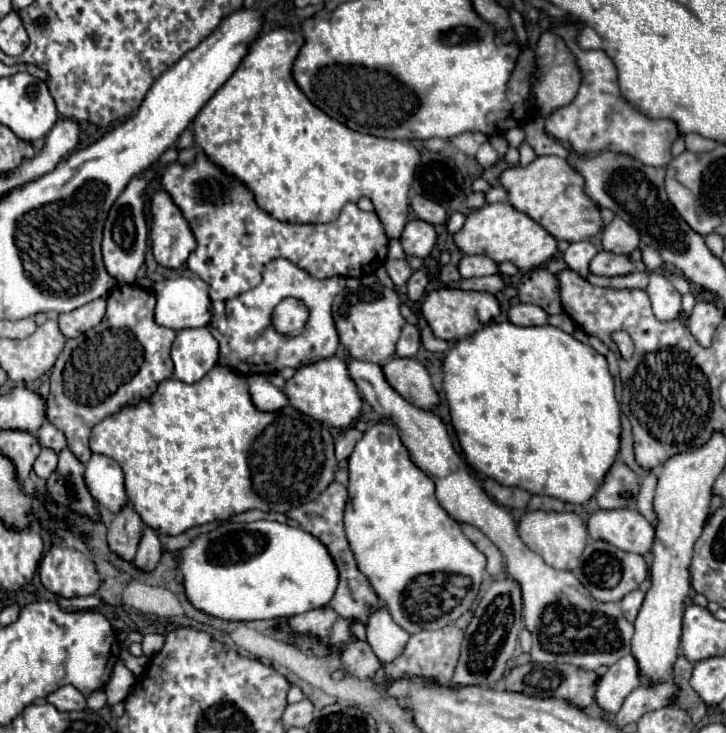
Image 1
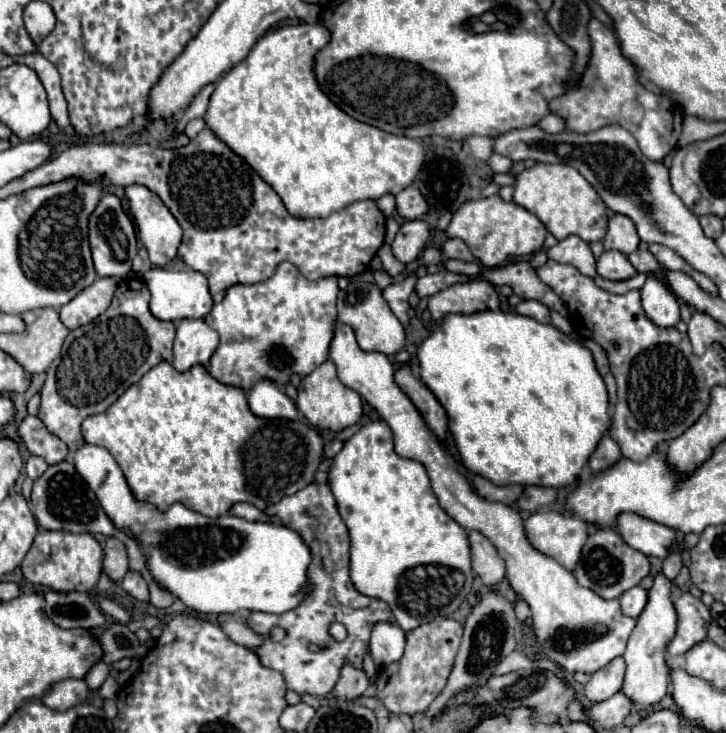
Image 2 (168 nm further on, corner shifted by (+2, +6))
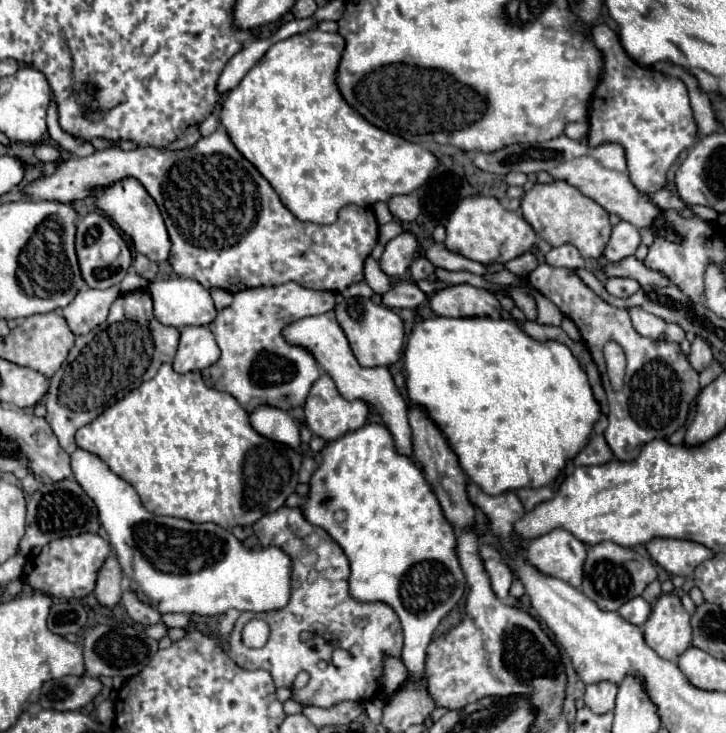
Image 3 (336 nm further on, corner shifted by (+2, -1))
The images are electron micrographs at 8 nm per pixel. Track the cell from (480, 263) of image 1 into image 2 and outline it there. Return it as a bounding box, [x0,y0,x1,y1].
[441,239,475,261]

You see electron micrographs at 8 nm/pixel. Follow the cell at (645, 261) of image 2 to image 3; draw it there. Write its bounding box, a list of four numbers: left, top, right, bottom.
[601,256,669,286]

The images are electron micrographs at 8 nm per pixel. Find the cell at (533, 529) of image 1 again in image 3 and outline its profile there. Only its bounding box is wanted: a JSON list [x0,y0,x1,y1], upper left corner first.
[527,530,587,588]

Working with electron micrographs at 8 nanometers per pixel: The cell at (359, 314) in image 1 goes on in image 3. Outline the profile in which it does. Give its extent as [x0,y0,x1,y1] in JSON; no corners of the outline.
[337,298,405,368]

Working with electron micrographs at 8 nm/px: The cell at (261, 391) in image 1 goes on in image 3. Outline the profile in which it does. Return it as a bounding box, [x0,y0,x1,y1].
[251,406,299,450]

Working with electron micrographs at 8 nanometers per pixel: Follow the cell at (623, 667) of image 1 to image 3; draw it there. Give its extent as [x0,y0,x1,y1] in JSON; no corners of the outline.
[585,682,617,714]

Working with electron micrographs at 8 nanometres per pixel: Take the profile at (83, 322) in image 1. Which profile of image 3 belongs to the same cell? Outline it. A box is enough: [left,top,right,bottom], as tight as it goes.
[61,286,121,334]

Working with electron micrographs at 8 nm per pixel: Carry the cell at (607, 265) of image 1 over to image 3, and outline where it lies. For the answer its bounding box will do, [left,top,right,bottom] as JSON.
[605,278,639,298]

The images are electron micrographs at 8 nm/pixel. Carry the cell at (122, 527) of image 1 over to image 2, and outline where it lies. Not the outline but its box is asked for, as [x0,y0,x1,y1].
[103,537,129,583]

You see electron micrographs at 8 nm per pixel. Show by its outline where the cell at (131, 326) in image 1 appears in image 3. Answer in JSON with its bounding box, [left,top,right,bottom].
[45,290,179,454]

